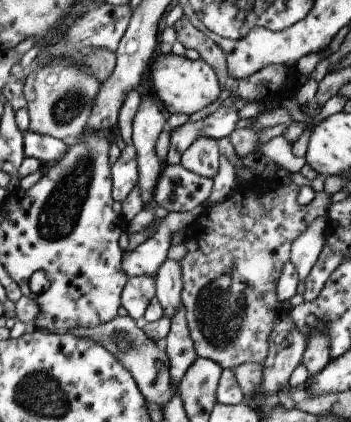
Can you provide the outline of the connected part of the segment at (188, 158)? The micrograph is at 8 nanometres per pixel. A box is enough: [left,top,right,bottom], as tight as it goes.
[179,136,218,178]

